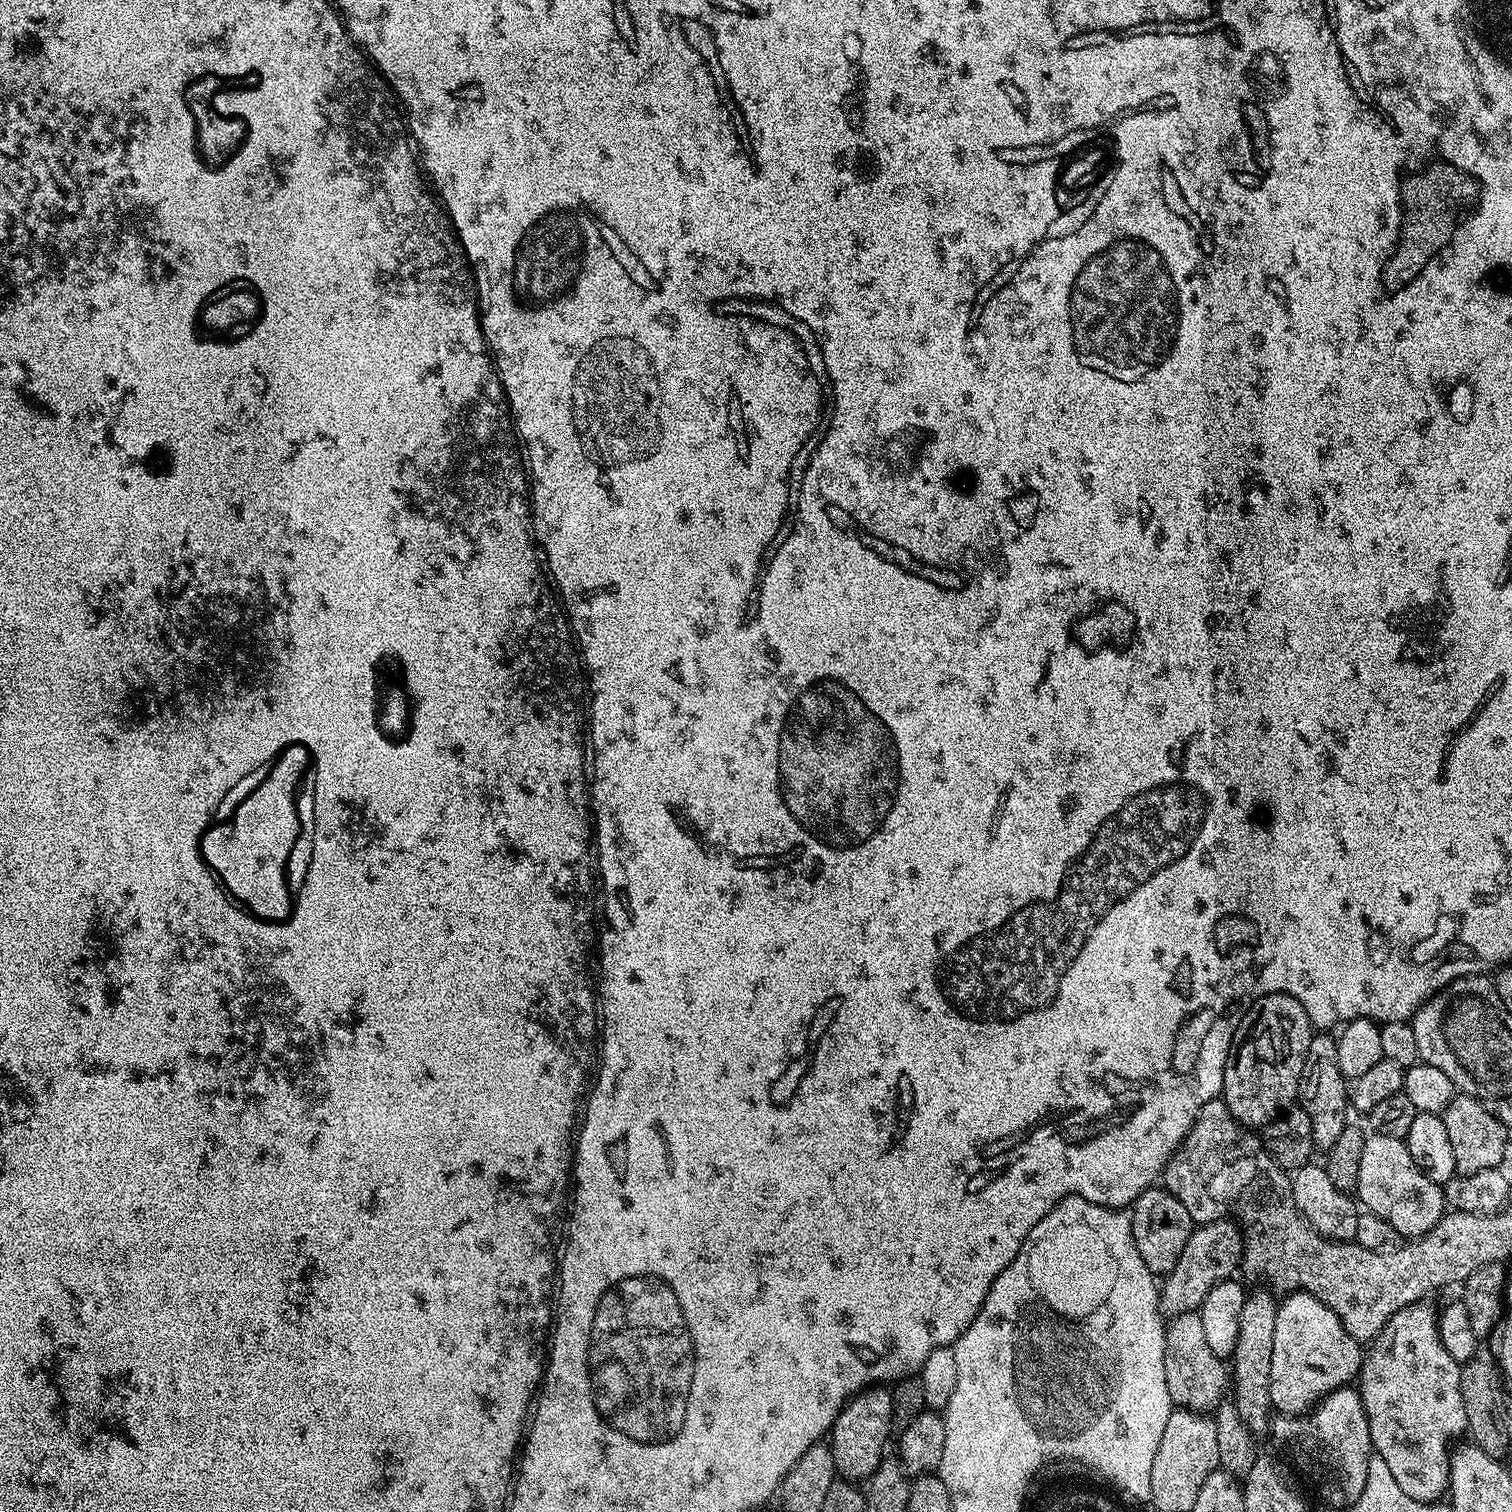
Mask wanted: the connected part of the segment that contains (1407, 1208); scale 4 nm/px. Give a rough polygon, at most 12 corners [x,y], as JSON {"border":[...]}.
{"border":[[1365,1139],[1355,1195],[1401,1238],[1446,1214],[1404,1140]]}

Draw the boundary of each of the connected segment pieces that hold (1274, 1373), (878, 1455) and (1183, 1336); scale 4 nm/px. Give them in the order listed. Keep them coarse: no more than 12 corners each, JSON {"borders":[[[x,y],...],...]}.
{"borders":[[[1309,1292],[1279,1301],[1277,1413],[1299,1418],[1360,1375],[1362,1344]],[[891,1391],[857,1392],[830,1429],[837,1477],[867,1481],[885,1459]],[[1199,1311],[1164,1329],[1166,1390],[1177,1408],[1215,1413],[1230,1368]]]}

